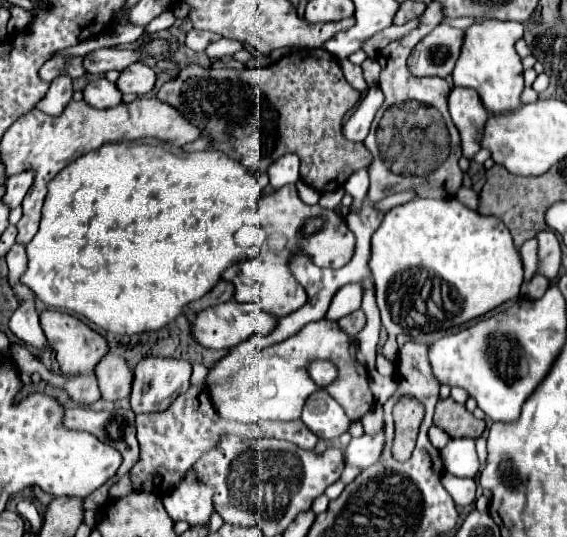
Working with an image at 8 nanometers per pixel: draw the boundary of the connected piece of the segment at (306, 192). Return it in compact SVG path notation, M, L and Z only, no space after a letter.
M298 181L298 183L296 183L296 189L298 189L298 195L300 195L300 199L302 199L304 203L308 203L308 205L316 205L316 203L318 203L320 193L318 193L316 189L308 187L304 181Z

